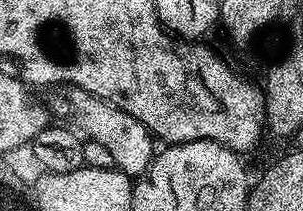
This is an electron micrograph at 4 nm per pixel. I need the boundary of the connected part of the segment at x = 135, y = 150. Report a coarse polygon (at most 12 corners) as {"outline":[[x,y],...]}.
{"outline":[[81,87],[69,111],[85,139],[111,152],[113,167],[144,175],[155,139],[131,113]]}

